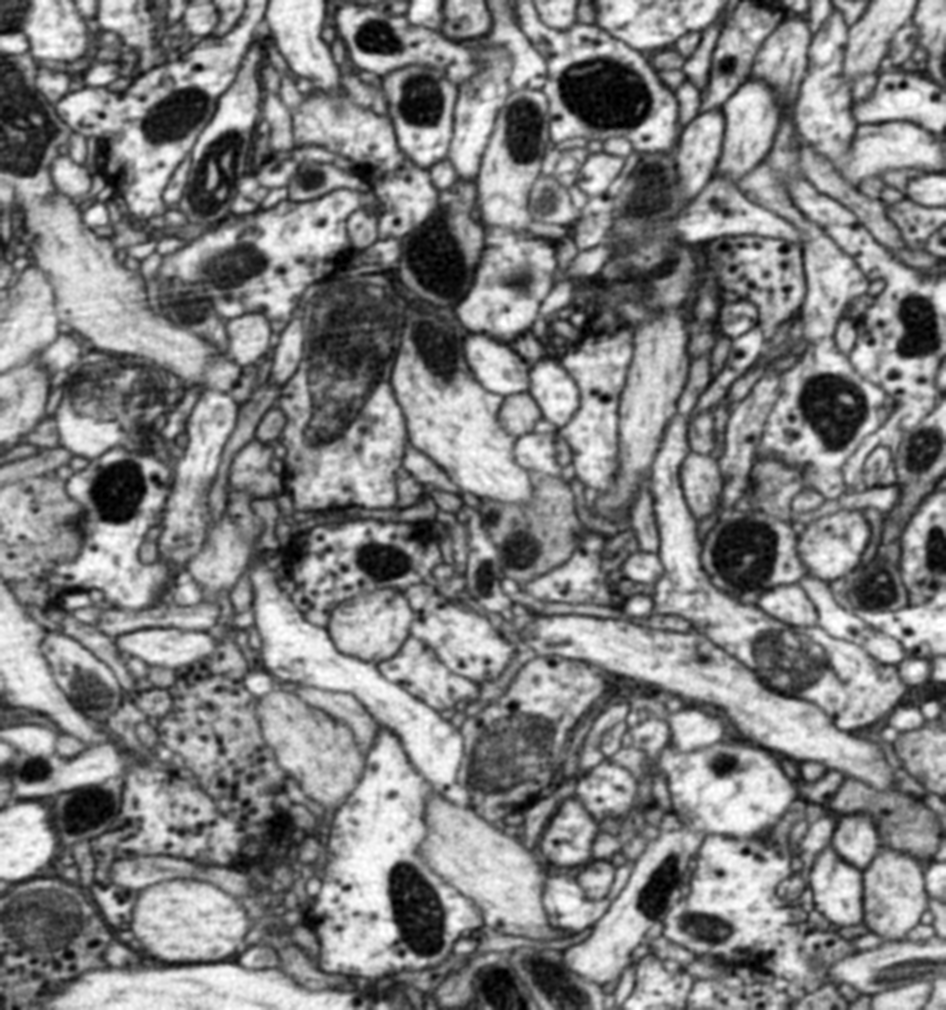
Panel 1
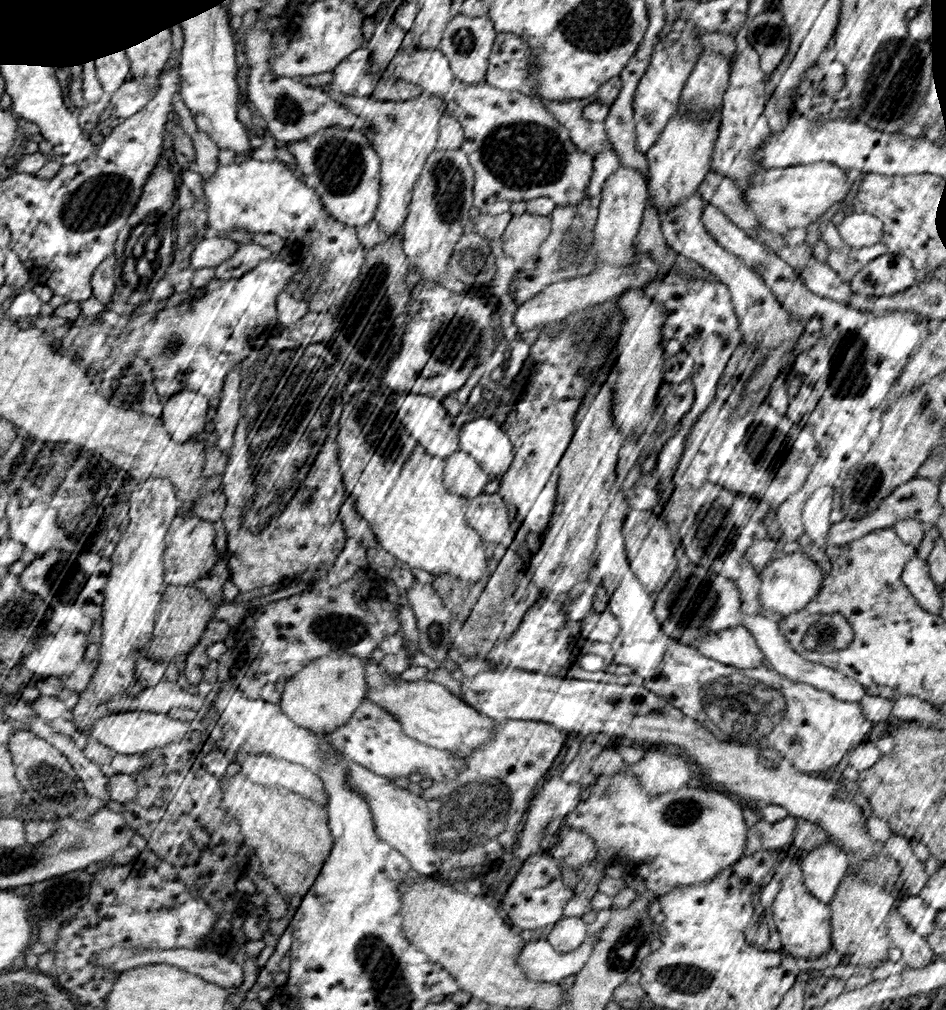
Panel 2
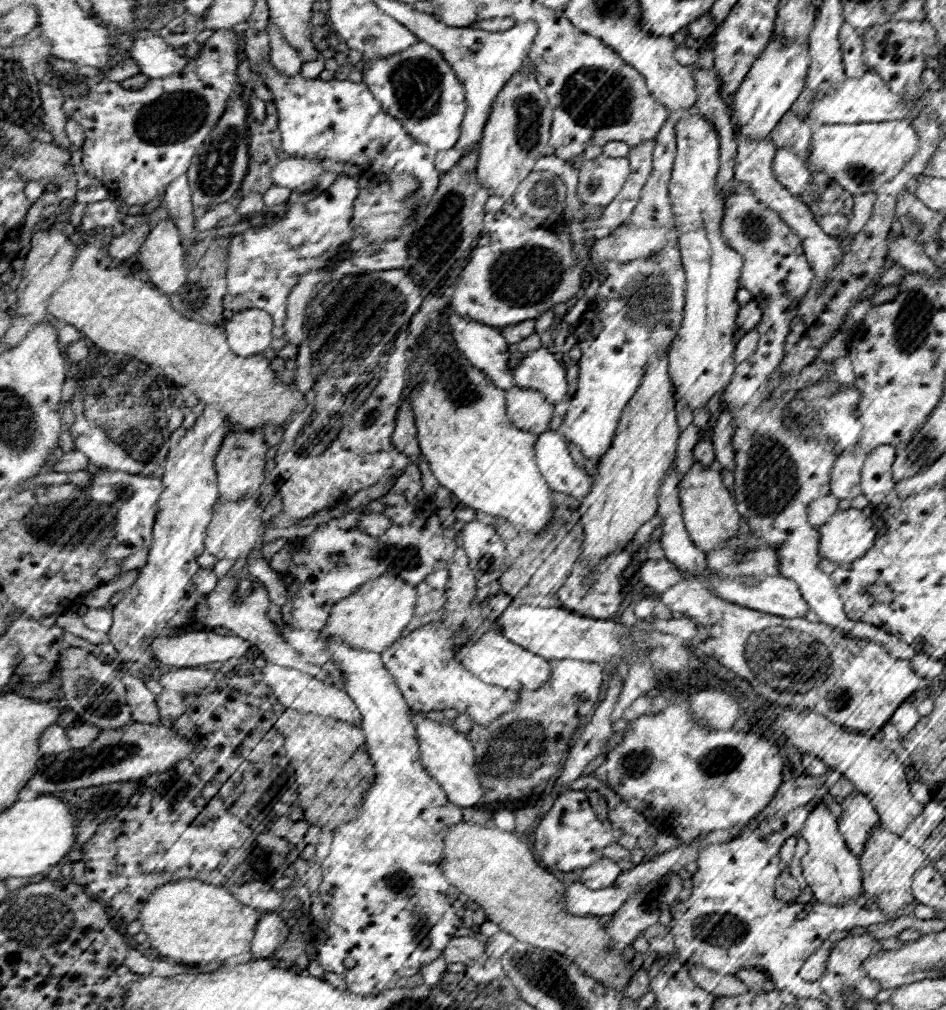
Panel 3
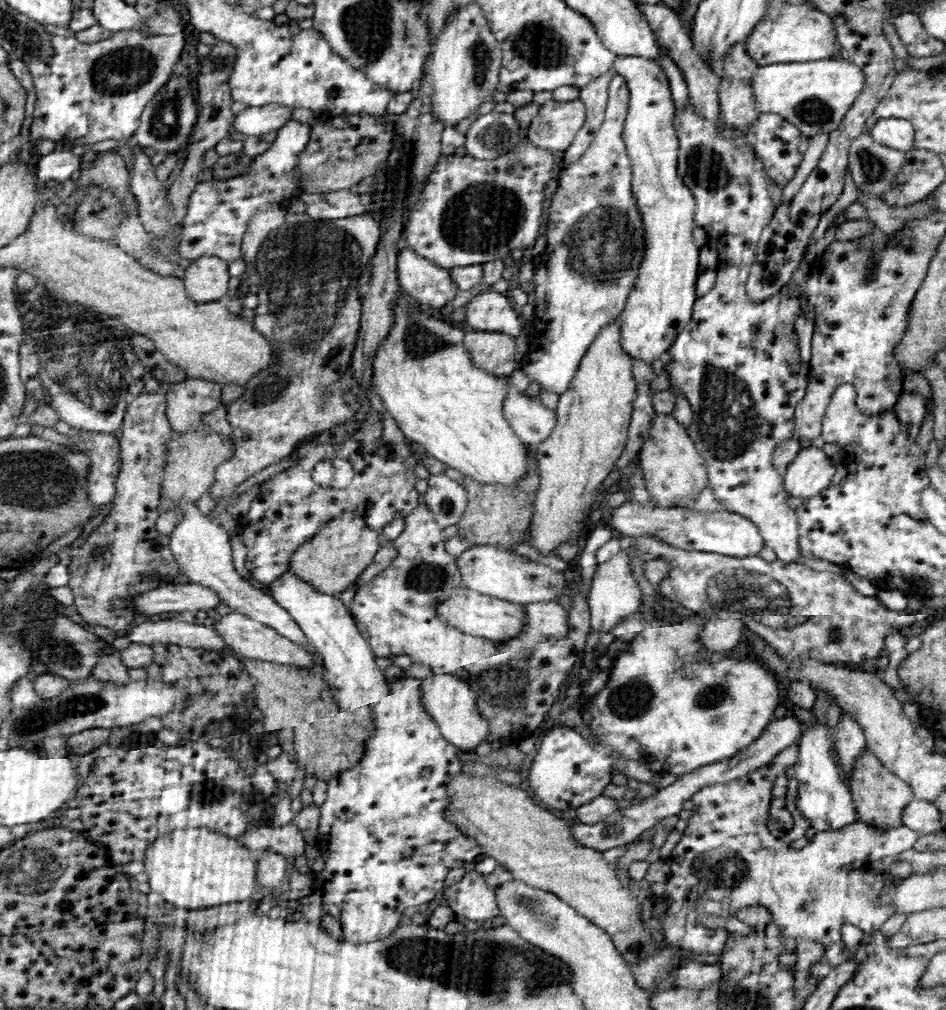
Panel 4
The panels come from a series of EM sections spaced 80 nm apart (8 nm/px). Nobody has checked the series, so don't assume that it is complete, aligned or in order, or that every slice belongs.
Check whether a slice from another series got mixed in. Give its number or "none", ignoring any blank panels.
none

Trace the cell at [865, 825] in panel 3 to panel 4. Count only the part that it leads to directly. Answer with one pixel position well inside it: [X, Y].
[848, 738]

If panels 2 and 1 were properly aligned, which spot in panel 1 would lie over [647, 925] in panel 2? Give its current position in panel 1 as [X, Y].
[679, 872]

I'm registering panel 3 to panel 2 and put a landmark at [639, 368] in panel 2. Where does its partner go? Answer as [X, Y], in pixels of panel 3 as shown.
[705, 315]

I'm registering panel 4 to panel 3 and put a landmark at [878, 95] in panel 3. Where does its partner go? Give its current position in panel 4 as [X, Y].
[829, 34]

